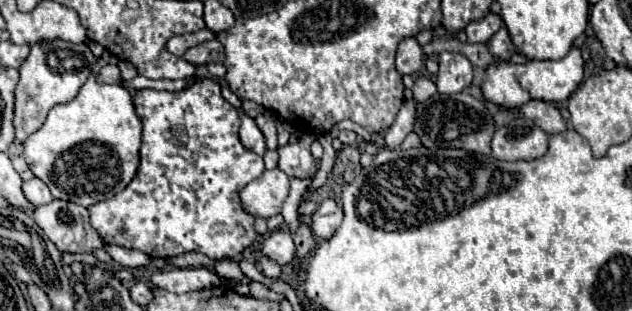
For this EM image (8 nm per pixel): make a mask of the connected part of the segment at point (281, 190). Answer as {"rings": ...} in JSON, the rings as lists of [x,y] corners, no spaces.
{"rings":[[[279,168],[265,170],[259,178],[249,182],[241,190],[241,202],[245,212],[261,218],[271,218],[281,212],[281,206],[289,194],[289,176]]]}

